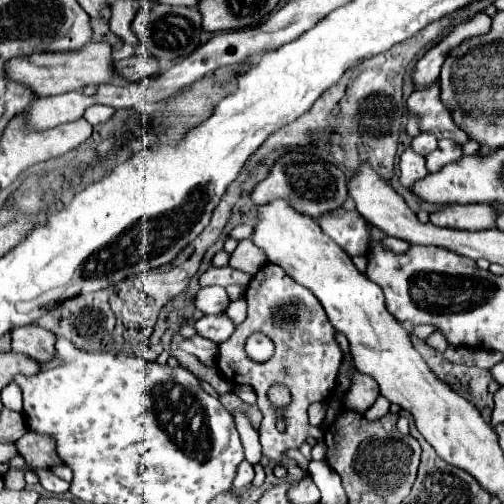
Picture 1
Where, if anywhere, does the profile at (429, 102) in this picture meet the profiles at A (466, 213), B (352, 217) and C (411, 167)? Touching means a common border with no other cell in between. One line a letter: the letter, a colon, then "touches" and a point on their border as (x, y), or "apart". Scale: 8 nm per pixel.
A: apart
B: apart
C: apart

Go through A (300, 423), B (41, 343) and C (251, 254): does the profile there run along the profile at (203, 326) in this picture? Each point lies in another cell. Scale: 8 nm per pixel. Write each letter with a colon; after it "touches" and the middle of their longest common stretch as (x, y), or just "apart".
A: touches (229, 336)
B: apart
C: apart

